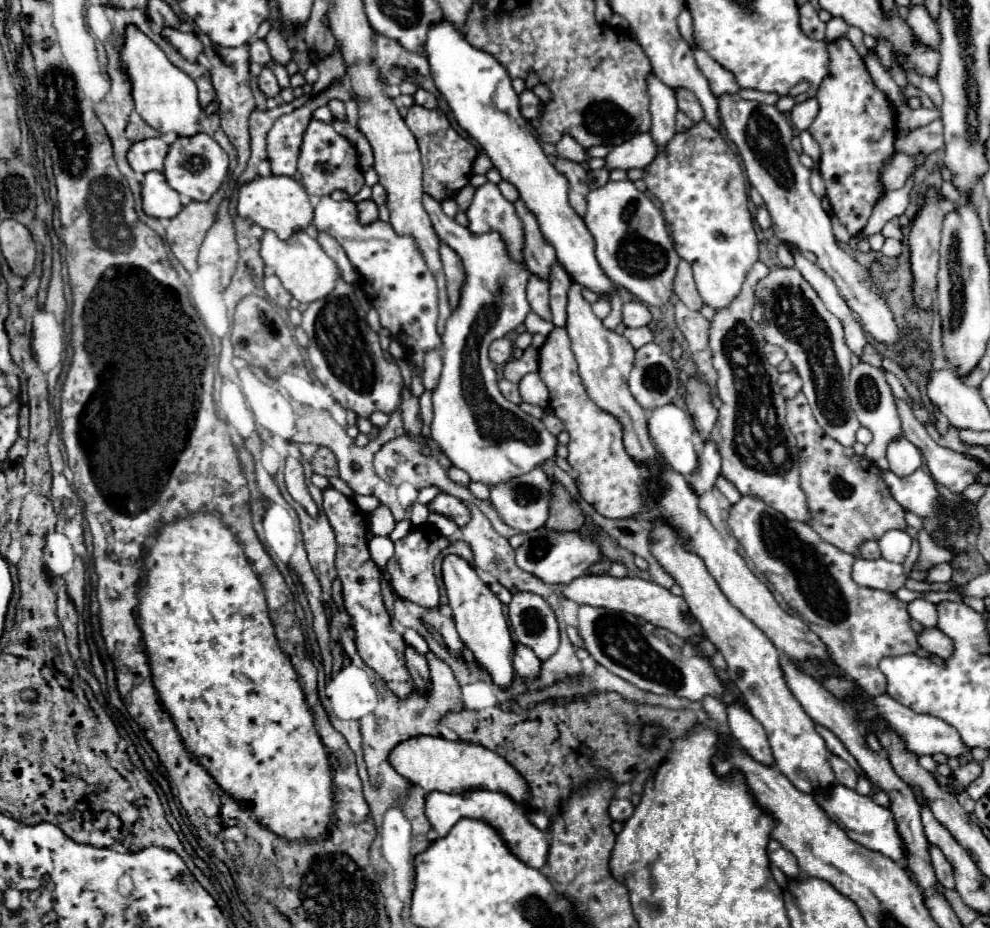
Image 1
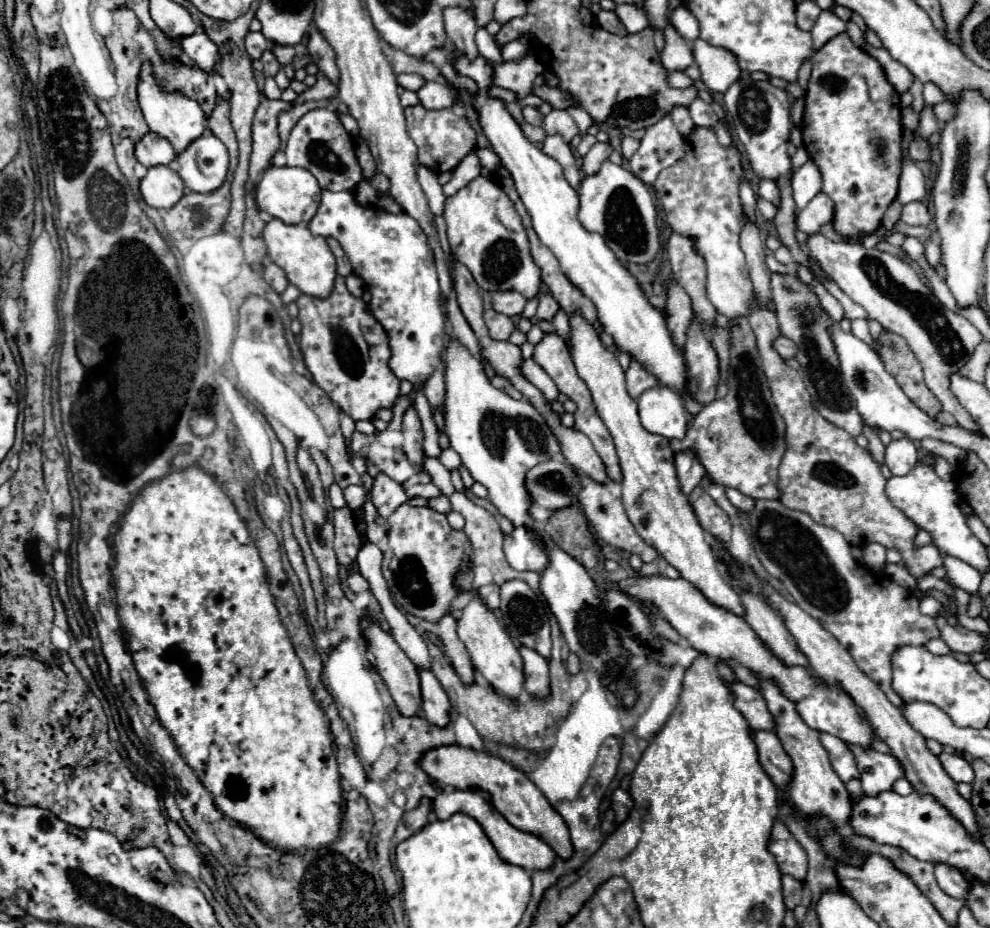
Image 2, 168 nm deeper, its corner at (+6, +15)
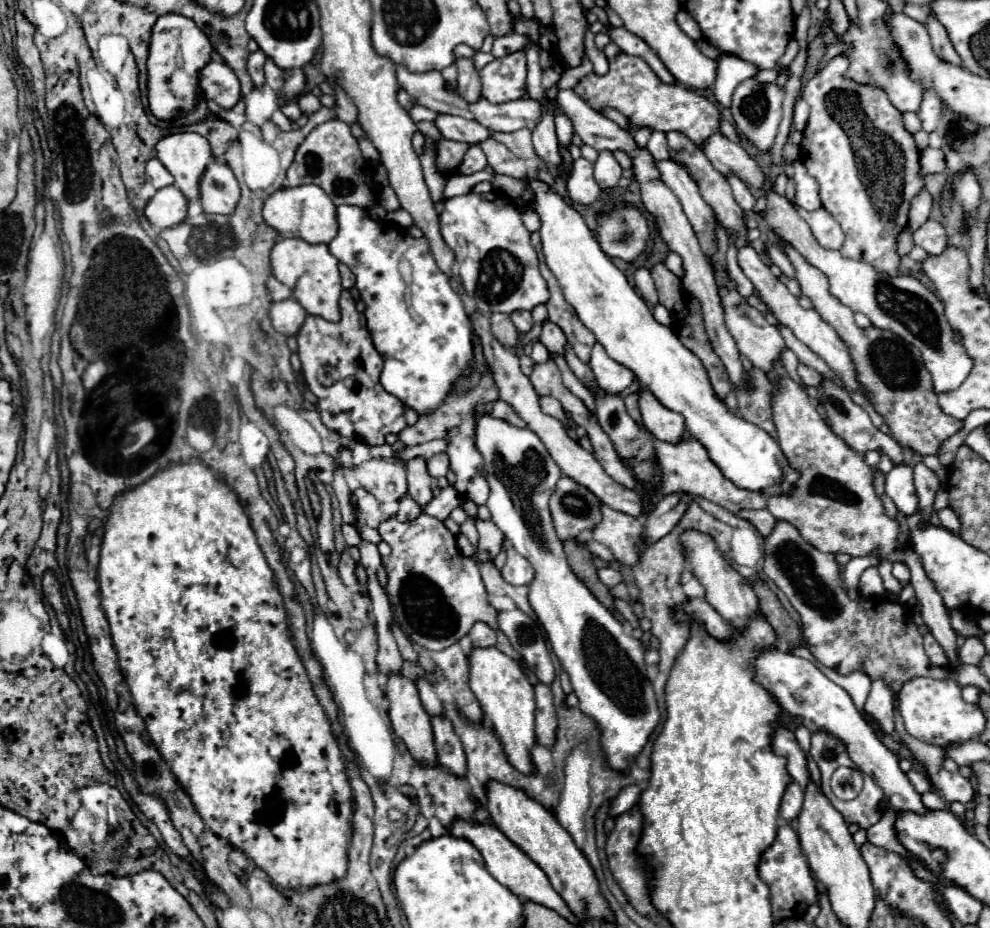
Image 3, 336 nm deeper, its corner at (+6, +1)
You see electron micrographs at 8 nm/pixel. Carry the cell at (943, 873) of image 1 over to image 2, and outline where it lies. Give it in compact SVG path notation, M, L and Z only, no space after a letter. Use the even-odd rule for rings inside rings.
M936 863L936 879L938 879L938 885L944 893L948 893L950 897L956 897L956 899L966 899L966 893L970 889L970 883L964 879L964 875L956 869L952 869L950 865L944 865L944 863Z

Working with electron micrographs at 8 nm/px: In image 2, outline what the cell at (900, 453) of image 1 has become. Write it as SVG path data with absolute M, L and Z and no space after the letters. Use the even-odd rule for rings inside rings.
M910 439L892 441L886 447L886 465L892 475L904 475L912 471L912 465L918 461L918 451Z

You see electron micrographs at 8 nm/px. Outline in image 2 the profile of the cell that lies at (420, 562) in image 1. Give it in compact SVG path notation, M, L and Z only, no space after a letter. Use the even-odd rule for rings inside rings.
M400 505L390 517L388 549L384 551L382 575L388 583L392 599L408 613L430 623L440 621L452 609L452 601L458 597L456 575L468 567L472 559L472 547L464 531L454 531L446 515L436 513L430 507Z

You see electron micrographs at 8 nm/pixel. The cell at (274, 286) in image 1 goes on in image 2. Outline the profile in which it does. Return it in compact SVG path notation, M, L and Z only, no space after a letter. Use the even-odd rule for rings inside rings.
M268 263L268 265L264 267L264 279L266 279L266 283L268 283L276 293L282 293L282 291L286 289L286 285L288 285L286 273L284 273L276 263Z

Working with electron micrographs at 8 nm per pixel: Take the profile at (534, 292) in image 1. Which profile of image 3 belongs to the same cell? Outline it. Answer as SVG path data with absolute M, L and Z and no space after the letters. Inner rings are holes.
M544 321L544 325L542 325L542 333L540 333L540 341L546 345L548 351L562 353L564 343L566 343L566 337L564 337L562 329L560 329L556 323L552 323L552 321Z

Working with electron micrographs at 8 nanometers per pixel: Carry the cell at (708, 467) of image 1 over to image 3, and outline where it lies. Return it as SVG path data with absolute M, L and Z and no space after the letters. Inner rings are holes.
M686 493L664 495L656 503L652 513L644 519L644 535L648 535L648 545L662 539L678 525L678 521L688 509L688 503L690 503L690 495Z

